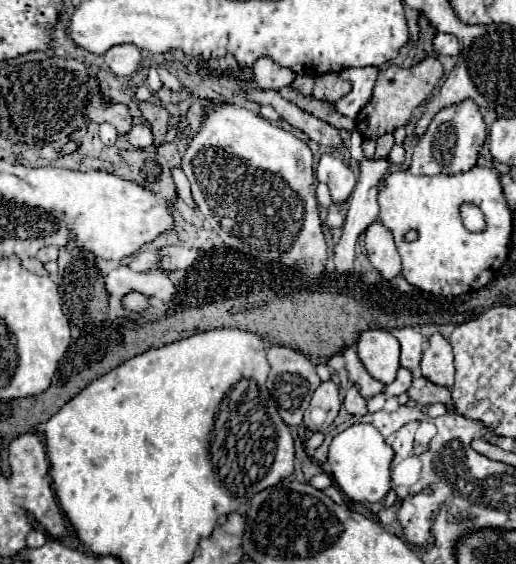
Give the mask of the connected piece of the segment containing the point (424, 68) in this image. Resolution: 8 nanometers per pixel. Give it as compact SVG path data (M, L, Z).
M426 58L420 64L412 68L400 68L400 66L390 66L378 74L374 94L370 102L360 110L356 118L356 128L364 138L376 140L378 136L392 132L398 126L406 126L414 114L414 110L432 94L440 78L444 76L444 68L438 58Z

